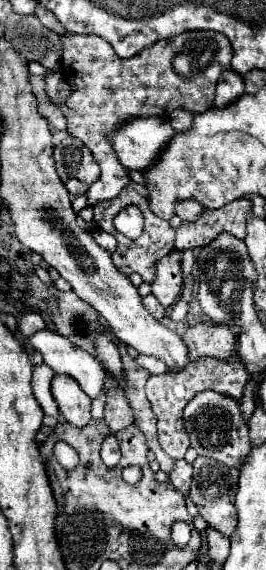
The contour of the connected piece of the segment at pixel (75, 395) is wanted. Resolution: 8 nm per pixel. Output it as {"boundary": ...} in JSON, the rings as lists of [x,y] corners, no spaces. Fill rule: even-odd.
{"boundary":[[[56,374],[52,378],[52,396],[60,408],[60,414],[74,426],[86,426],[90,422],[90,398],[80,390],[72,376]]]}

